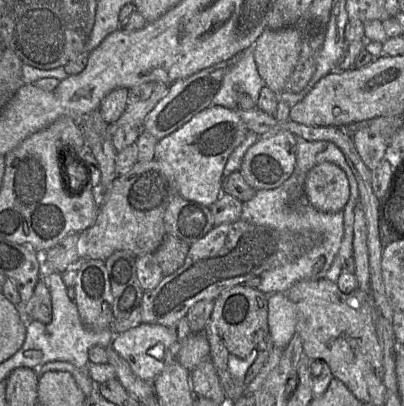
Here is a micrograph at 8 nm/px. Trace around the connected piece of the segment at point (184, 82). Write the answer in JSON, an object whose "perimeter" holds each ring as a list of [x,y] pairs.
{"perimeter":[[[238,55],[172,83],[167,94],[159,100],[145,117],[142,129],[160,140],[179,129],[202,110],[211,106],[213,97],[218,92],[224,75],[232,67],[237,57]]]}

